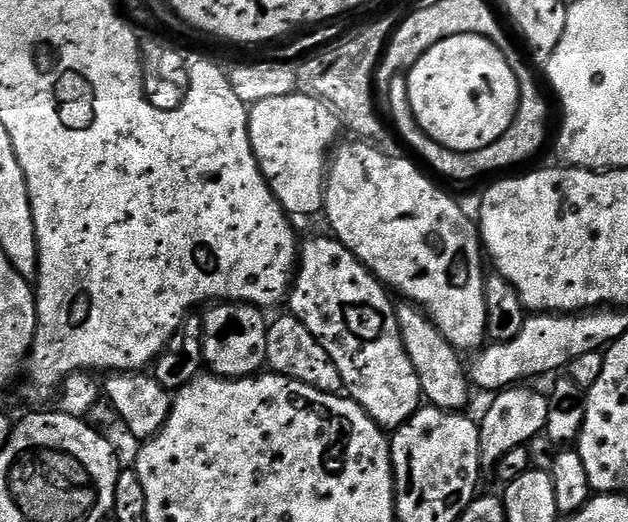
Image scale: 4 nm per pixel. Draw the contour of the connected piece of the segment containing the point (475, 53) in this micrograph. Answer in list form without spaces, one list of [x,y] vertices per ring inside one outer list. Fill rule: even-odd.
[[[457,34],[448,40],[440,40],[440,44],[428,48],[428,52],[424,52],[420,60],[416,60],[404,81],[414,119],[418,121],[422,131],[432,140],[436,140],[436,144],[461,154],[488,148],[500,140],[508,132],[520,104],[516,72],[512,72],[504,52],[496,48],[492,39],[479,34]]]

